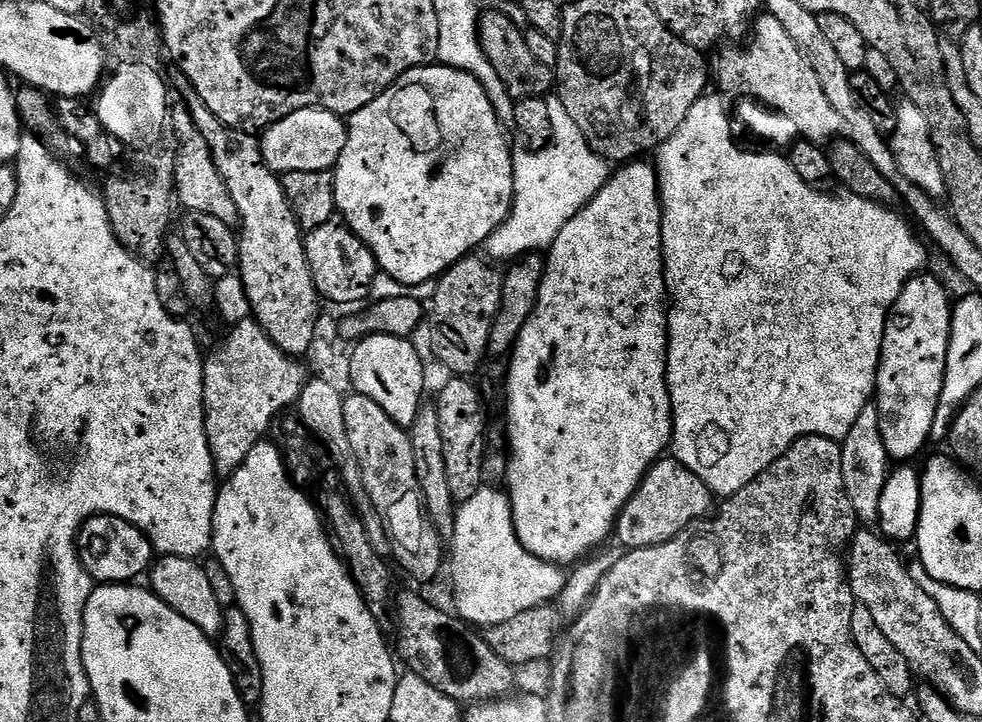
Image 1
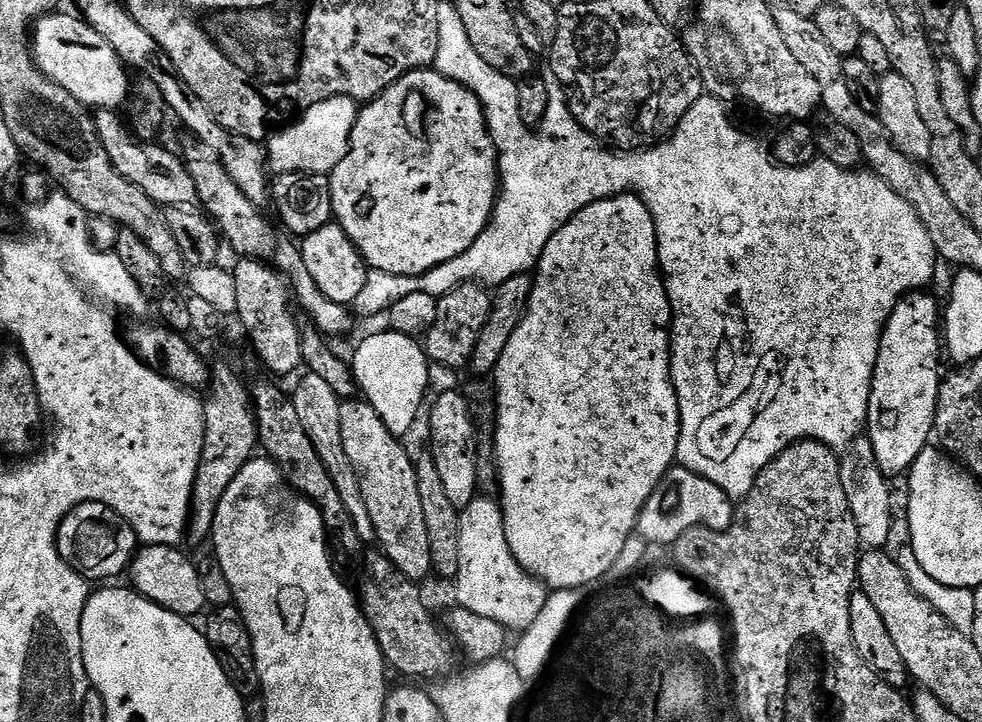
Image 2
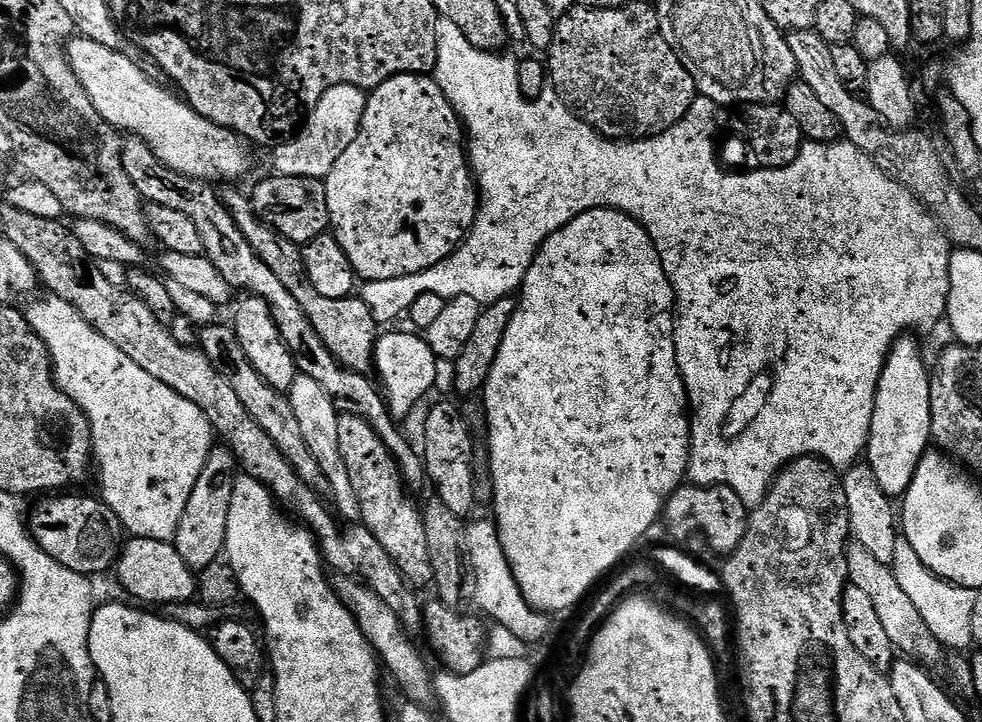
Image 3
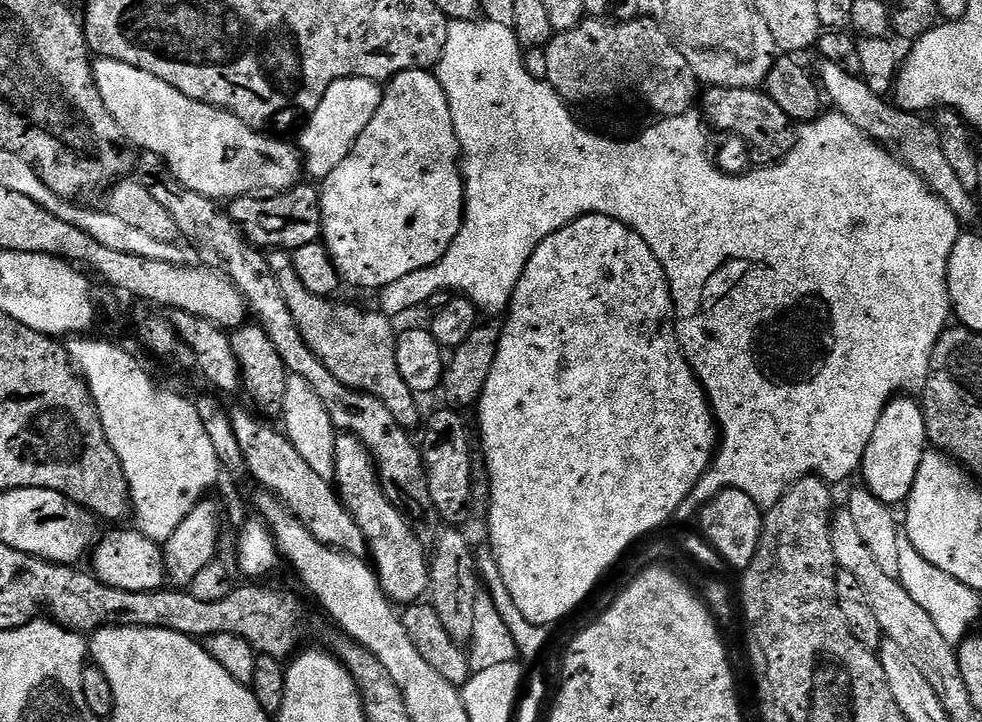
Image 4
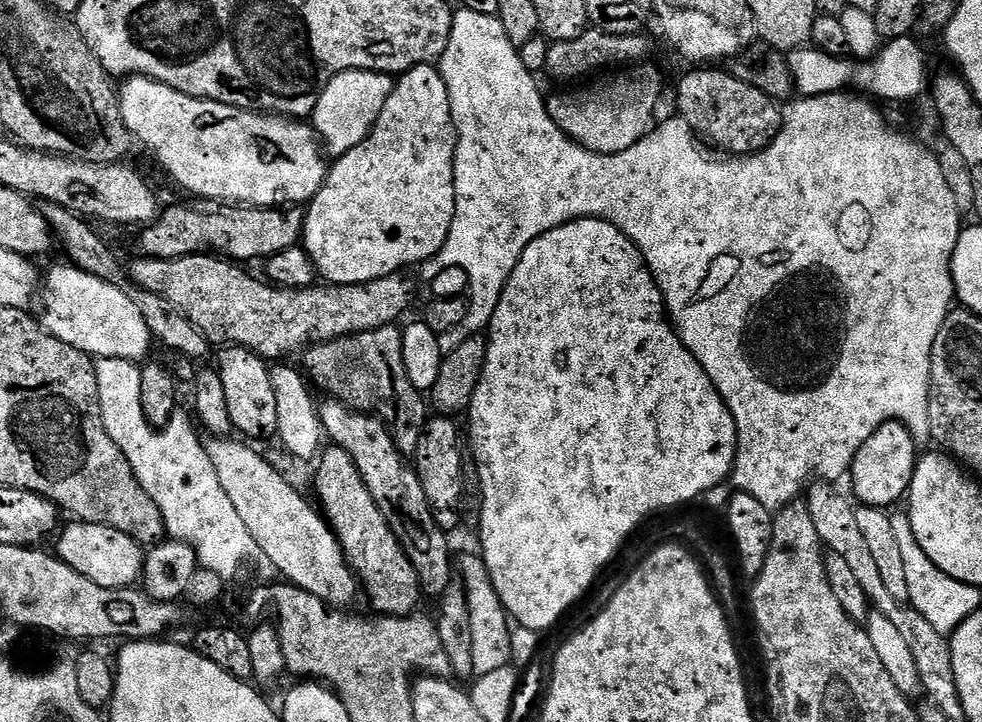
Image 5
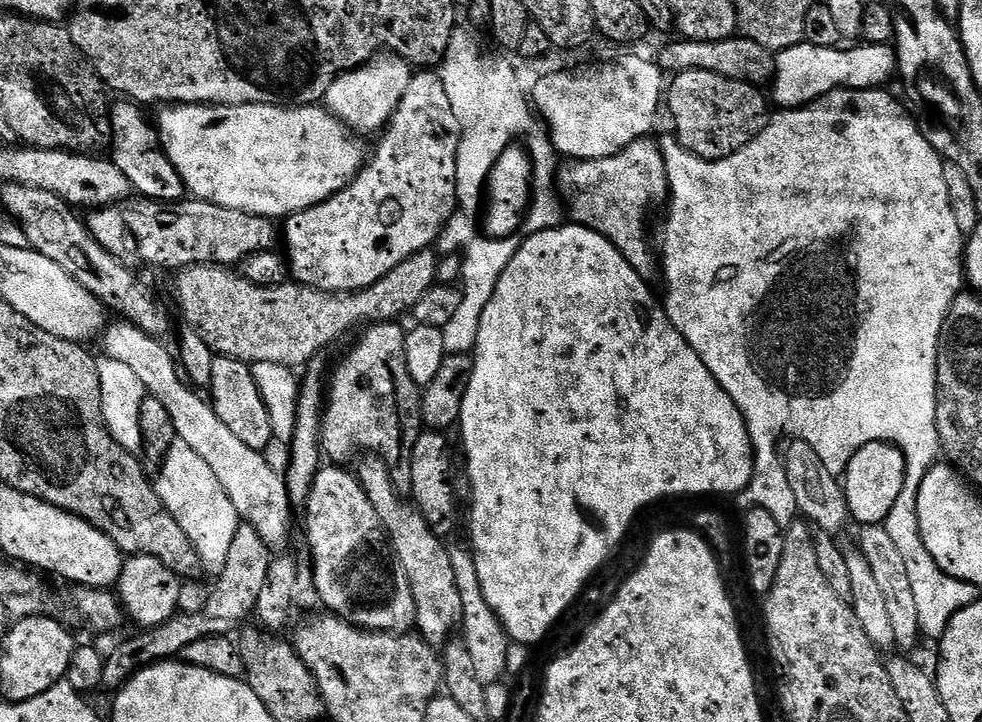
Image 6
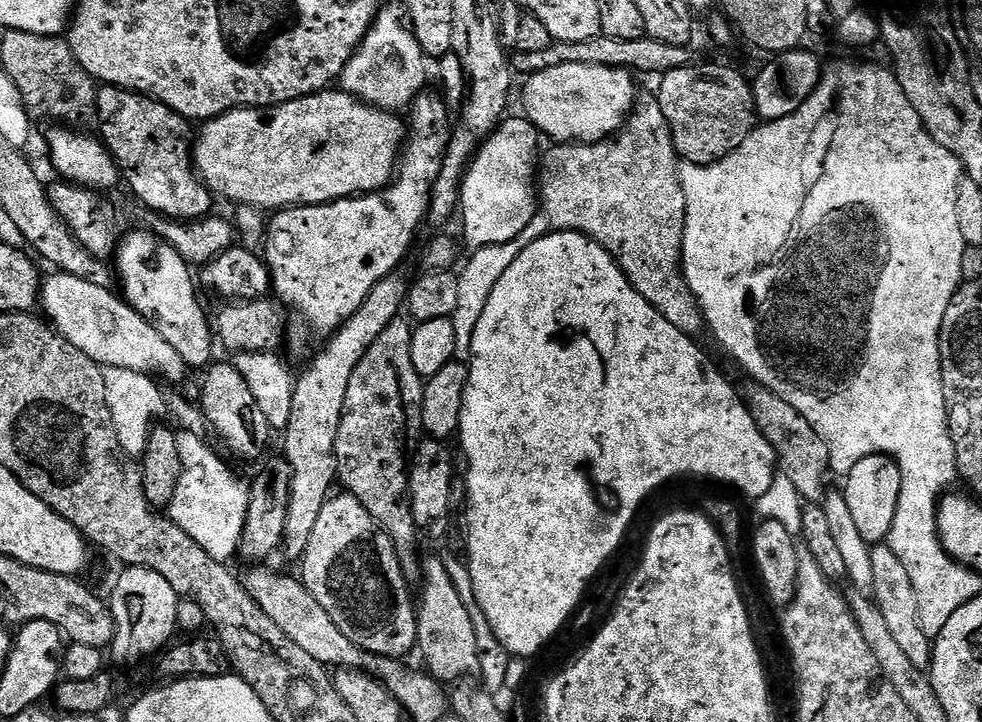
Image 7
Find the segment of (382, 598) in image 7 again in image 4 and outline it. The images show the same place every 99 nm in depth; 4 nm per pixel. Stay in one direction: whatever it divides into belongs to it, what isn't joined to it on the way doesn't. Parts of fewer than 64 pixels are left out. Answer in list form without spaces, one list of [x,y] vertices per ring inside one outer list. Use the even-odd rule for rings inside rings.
[[[347,434],[337,435],[334,442],[334,487],[346,510],[358,522],[368,543],[368,556],[376,573],[380,588],[396,606],[407,606],[423,601],[428,594],[429,553],[416,537],[417,529],[407,516],[393,506],[380,489],[380,480],[368,451],[358,438]]]

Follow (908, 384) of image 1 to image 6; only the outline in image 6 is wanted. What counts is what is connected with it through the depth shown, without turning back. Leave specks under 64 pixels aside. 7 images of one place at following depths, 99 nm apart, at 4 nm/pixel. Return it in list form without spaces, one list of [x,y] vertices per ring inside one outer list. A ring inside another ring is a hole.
[[[870,442],[850,458],[848,469],[844,471],[842,483],[848,515],[857,525],[884,524],[895,513],[901,503],[900,495],[906,492],[908,471],[900,448],[886,442]]]

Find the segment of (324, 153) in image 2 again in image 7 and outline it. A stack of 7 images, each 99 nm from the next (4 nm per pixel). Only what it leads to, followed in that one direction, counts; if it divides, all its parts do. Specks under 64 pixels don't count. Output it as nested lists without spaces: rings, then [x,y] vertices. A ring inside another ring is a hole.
[[[388,6],[381,7],[377,12],[372,28],[364,35],[358,51],[350,58],[340,75],[339,87],[349,92],[357,100],[373,108],[385,110],[407,109],[412,101],[429,87],[428,64],[429,57],[424,55],[422,46],[416,41],[416,35],[411,27],[396,12],[391,12]]]

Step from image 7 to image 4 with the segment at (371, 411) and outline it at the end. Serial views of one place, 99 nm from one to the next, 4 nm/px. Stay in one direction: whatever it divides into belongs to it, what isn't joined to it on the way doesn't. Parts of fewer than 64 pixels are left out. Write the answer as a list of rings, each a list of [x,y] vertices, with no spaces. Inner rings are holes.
[[[272,250],[267,253],[267,258],[278,282],[278,290],[282,298],[286,298],[286,306],[290,306],[290,314],[294,314],[294,322],[302,338],[306,338],[306,346],[314,352],[314,358],[318,358],[318,362],[322,362],[322,366],[342,382],[342,386],[350,386],[378,398],[378,402],[386,405],[386,410],[394,414],[403,428],[415,429],[415,424],[417,427],[421,423],[422,415],[416,405],[417,393],[406,386],[406,378],[402,378],[402,370],[398,370],[398,332],[392,329],[393,321],[379,310],[363,312],[352,304],[340,304],[335,308],[331,299],[310,294],[310,290],[302,286],[289,253]]]

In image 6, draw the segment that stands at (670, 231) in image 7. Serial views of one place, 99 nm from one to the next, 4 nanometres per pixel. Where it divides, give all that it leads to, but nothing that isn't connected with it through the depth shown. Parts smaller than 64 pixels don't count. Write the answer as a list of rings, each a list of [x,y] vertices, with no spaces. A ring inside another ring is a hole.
[[[655,139],[635,140],[610,158],[565,163],[558,172],[558,191],[566,201],[571,223],[593,228],[606,237],[640,276],[657,275],[658,252],[644,235],[648,232],[648,211],[655,204],[663,205],[669,194],[664,151]]]

